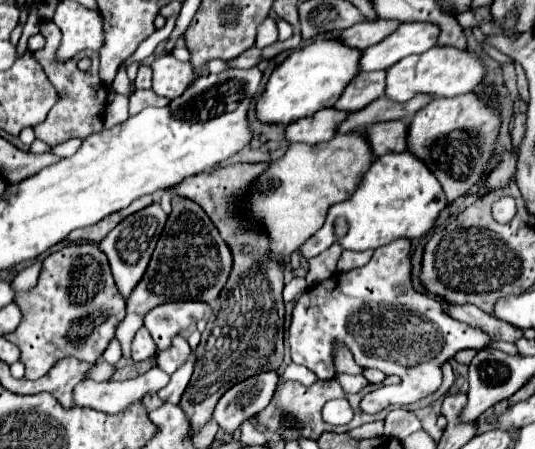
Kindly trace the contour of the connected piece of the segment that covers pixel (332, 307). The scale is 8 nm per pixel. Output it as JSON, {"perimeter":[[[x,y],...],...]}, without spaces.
{"perimeter":[[[394,240],[386,246],[380,246],[374,250],[372,260],[356,270],[334,274],[332,278],[324,280],[322,284],[310,288],[296,304],[292,312],[292,324],[288,330],[288,344],[292,352],[292,360],[296,364],[306,366],[312,370],[318,378],[330,380],[334,372],[332,362],[332,344],[338,338],[344,342],[352,354],[358,366],[362,368],[378,368],[384,374],[396,374],[402,378],[402,400],[410,400],[410,396],[424,398],[438,390],[442,384],[442,364],[448,362],[456,352],[464,348],[482,350],[492,344],[490,336],[482,332],[480,328],[472,328],[468,324],[462,324],[454,318],[450,318],[440,302],[434,298],[428,298],[426,294],[420,294],[412,288],[410,282],[410,242],[408,240]]]}

